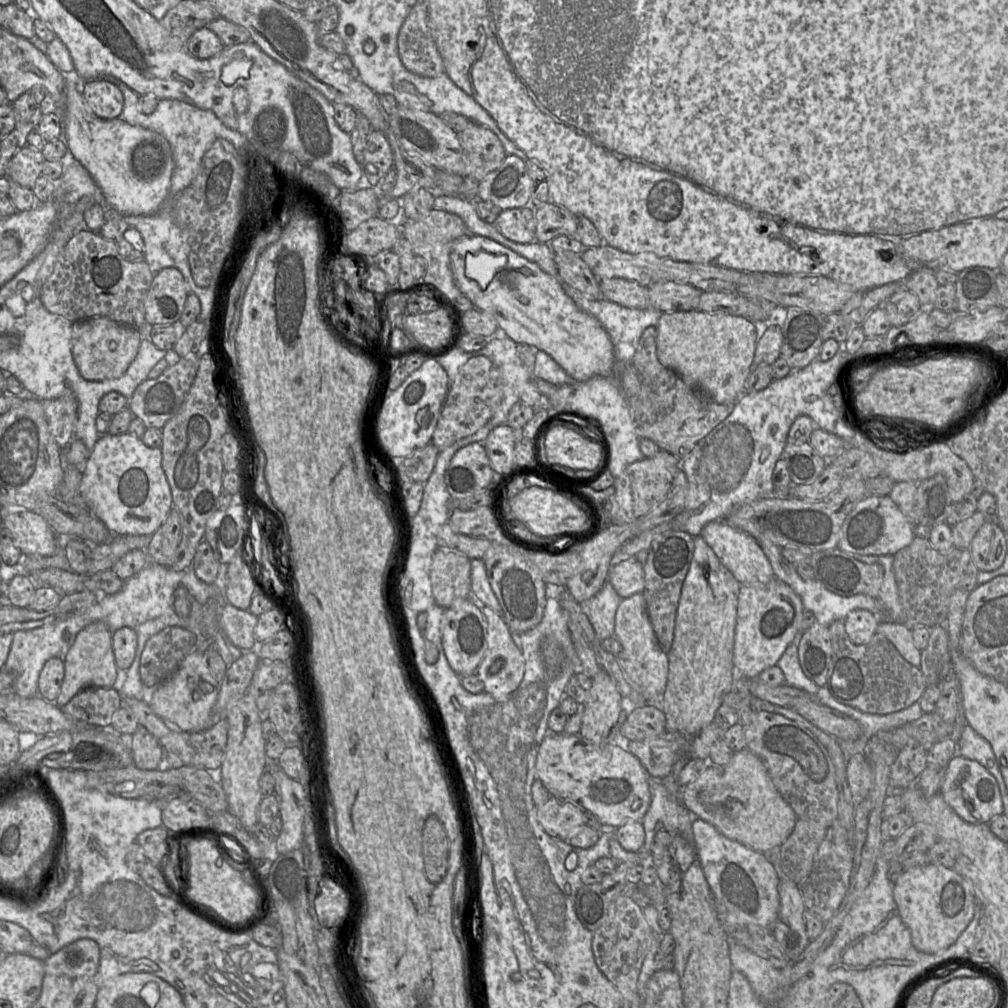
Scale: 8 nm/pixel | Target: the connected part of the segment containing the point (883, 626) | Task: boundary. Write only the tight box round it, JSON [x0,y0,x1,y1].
[876,621,921,666]

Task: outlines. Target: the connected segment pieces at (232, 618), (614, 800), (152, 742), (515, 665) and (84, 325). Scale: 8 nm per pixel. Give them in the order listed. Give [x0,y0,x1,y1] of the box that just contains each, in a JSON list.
[[220,603,258,650],[535,731,650,827],[131,726,163,770],[470,593,525,697],[71,316,141,381]]

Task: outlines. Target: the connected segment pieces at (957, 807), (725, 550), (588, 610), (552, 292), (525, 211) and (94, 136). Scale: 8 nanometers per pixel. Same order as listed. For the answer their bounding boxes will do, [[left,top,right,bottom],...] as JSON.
[[940,755,1003,824],[700,520,775,585],[580,580,621,640],[450,233,616,382],[492,203,539,242],[62,80,175,215]]

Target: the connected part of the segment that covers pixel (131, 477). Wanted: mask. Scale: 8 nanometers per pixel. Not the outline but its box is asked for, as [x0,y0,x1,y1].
[81,433,173,535]

